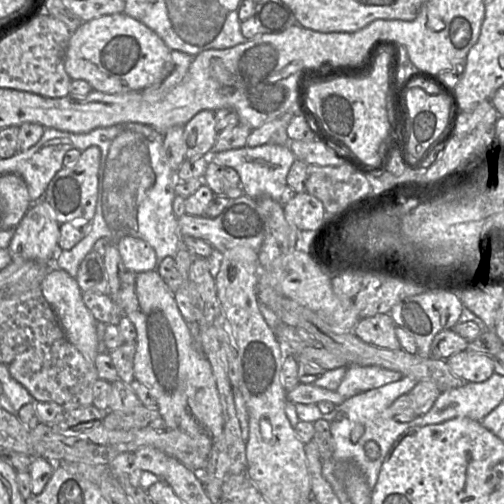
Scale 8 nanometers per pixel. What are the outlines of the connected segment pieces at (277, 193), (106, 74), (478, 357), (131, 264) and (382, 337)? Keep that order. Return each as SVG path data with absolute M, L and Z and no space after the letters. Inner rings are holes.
M272 142L256 146L236 148L217 153L209 153L209 161L217 165L228 166L237 171L240 177L242 192L256 198L266 195L274 200L279 200L287 185L287 174L292 164L297 160L288 146Z
M124 13L105 15L83 22L72 33L65 70L71 80L85 80L93 90L106 94L142 91L160 78L170 52L165 42L142 22Z
M462 351L446 360L451 372L466 382L481 383L494 373L493 358L474 351Z
M126 236L112 243L117 247L127 271L140 273L157 269L156 252L147 241Z
M377 314L373 317L362 318L353 332L367 344L390 349L401 349L395 334L396 325L389 314Z

